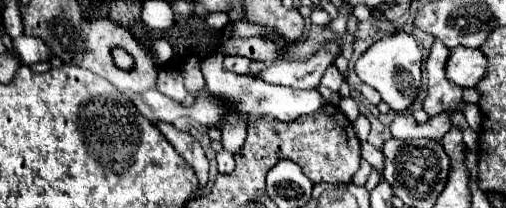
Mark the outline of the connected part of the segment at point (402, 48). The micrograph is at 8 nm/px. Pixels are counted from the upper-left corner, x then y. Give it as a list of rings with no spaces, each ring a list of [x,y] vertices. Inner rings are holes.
[[[393,33],[387,37],[381,37],[377,43],[373,43],[355,65],[355,73],[359,79],[373,89],[379,91],[381,99],[397,113],[403,113],[419,93],[421,85],[421,51],[409,33]]]

